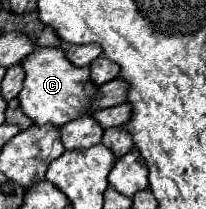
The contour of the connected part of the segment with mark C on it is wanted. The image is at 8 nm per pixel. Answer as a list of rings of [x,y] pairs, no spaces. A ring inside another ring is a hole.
[[[67,45],[65,51],[61,47],[35,47],[35,51],[21,61],[21,67],[25,71],[25,81],[17,99],[21,103],[23,113],[31,117],[37,125],[53,123],[55,127],[61,127],[67,121],[81,117],[83,113],[91,113],[87,111],[89,107],[87,99],[93,97],[95,85],[91,83],[89,67],[85,65],[89,65],[99,55],[101,47],[97,45]]]

